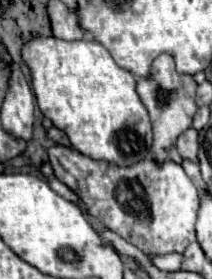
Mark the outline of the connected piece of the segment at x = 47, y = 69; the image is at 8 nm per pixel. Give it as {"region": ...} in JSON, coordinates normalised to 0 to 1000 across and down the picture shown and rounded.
{"region":[[[170,133],[113,161],[104,204],[151,262],[151,319],[189,398],[321,484],[358,541],[547,599],[604,599],[698,563],[717,520],[717,455],[698,398],[642,333],[642,276],[613,254],[557,240],[491,161],[425,140],[292,147],[264,133]]]}

